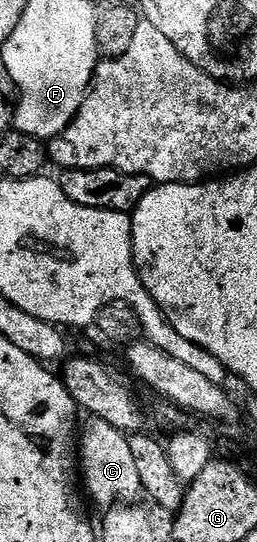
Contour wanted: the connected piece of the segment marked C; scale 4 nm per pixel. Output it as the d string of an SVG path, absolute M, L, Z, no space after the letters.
M96 418L89 420L90 424L79 432L79 468L83 473L83 484L89 487L89 492L104 506L113 506L118 502L136 501L136 496L142 495L139 466L135 462L135 454L131 454L129 436L110 422Z

